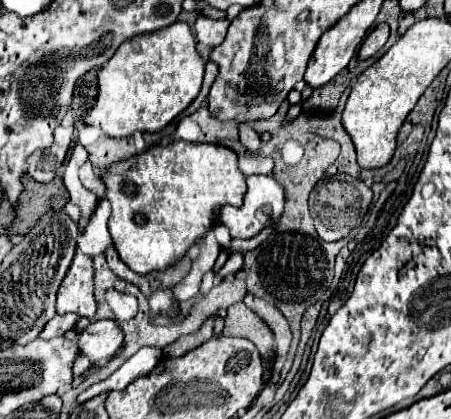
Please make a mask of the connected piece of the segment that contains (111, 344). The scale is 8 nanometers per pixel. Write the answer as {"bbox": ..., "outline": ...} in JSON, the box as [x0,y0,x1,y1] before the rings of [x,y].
{"bbox":[79,320,123,366],"outline":[[[95,320],[79,334],[81,354],[87,356],[95,366],[109,362],[121,346],[123,330],[115,320]]]}

